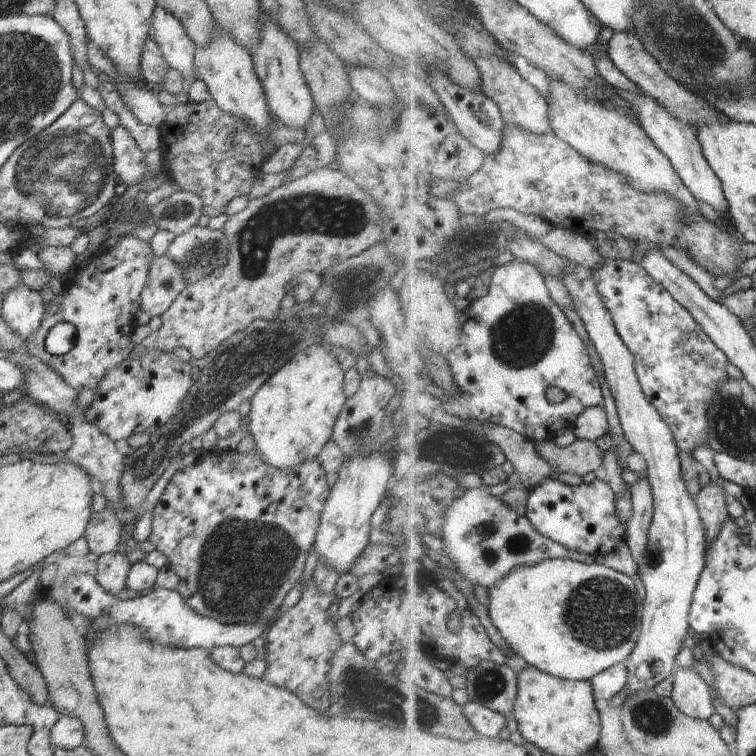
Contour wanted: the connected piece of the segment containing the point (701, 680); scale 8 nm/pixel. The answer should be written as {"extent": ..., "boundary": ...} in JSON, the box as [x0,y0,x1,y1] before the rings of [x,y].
{"extent":[672,667,717,720],"boundary":[[[681,667],[675,674],[672,697],[688,716],[709,720],[717,713],[712,689],[710,681],[696,668]]]}

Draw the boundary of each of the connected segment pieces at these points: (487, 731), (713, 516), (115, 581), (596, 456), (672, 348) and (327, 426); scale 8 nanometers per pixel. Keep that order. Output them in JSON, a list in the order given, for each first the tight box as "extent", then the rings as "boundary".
[{"extent":[464,701,508,739],"boundary":[[[470,701],[464,707],[464,714],[468,716],[468,720],[472,722],[472,726],[478,730],[478,733],[486,738],[498,739],[500,732],[508,725],[508,715],[496,712],[486,704]]]},{"extent":[697,481,731,545],"boundary":[[[712,481],[697,496],[704,524],[706,524],[706,530],[708,530],[710,545],[716,542],[716,538],[720,536],[724,525],[730,521],[730,514],[728,513],[730,500],[731,498],[726,494],[724,488]]]},{"extent":[93,552,131,596],"boundary":[[[108,552],[97,559],[96,571],[93,576],[96,582],[108,594],[118,596],[126,586],[126,576],[131,568],[131,563],[126,555],[120,552]]]},{"extent":[535,439,605,476],"boundary":[[[551,439],[535,440],[538,452],[549,462],[554,475],[564,472],[586,476],[596,472],[605,461],[604,452],[596,442],[578,439],[568,447],[558,446]]]},{"extent":[595,259,731,452],"boundary":[[[607,259],[606,264],[602,264],[595,272],[598,290],[604,296],[606,306],[610,308],[616,320],[616,328],[624,342],[634,352],[636,370],[646,396],[658,408],[658,412],[670,424],[670,428],[676,432],[676,440],[681,450],[696,452],[700,446],[709,444],[708,410],[714,398],[718,396],[720,388],[731,378],[726,372],[728,364],[731,363],[727,352],[712,340],[692,312],[684,308],[664,284],[656,282],[652,274],[640,263],[624,259]]]},{"extent":[247,344,347,470],"boundary":[[[314,344],[288,360],[260,386],[250,401],[247,428],[264,462],[280,470],[290,470],[320,454],[333,437],[338,415],[347,399],[344,378],[345,371],[336,356],[328,352],[327,346]]]}]

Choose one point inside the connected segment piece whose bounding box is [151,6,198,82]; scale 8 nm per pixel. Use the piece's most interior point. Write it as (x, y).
(171, 37)

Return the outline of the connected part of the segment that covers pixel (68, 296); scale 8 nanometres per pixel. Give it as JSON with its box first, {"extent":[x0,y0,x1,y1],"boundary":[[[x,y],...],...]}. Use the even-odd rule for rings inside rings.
{"extent":[28,234,154,391],"boundary":[[[132,234],[123,235],[108,249],[100,248],[89,264],[69,273],[64,288],[54,293],[51,303],[44,304],[44,320],[28,345],[30,353],[56,371],[70,388],[77,391],[95,389],[102,378],[134,350],[131,336],[136,327],[136,312],[141,309],[141,292],[154,258],[149,242]],[[60,323],[72,324],[77,332],[74,348],[64,356],[50,354],[44,348],[46,334]]]}

